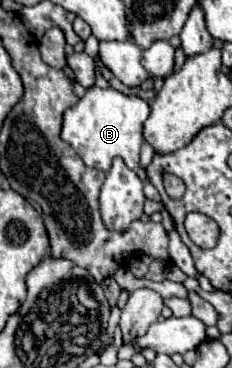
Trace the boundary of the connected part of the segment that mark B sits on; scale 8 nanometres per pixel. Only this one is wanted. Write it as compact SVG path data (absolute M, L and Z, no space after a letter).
M97 85L89 87L87 93L77 101L75 107L63 113L61 137L67 141L85 165L109 171L113 157L123 157L125 165L135 171L142 181L149 181L146 171L139 166L141 143L143 143L143 124L149 117L149 103L141 97L129 97L113 87L101 89Z

